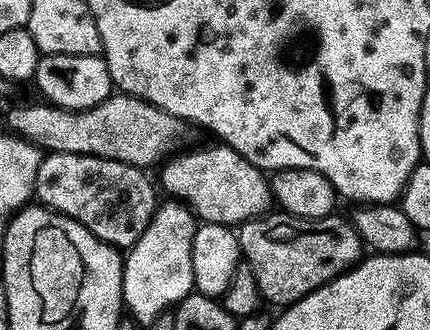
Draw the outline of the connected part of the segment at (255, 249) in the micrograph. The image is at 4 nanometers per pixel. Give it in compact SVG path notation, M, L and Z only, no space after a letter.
M267 213L256 219L249 219L247 223L241 224L236 231L243 260L252 269L252 273L256 277L256 285L260 285L260 293L267 304L289 305L300 301L320 285L324 285L335 279L337 275L349 271L363 258L362 238L356 233L354 224L349 218L338 219L339 216L333 214L323 219L301 219L285 213L274 214Z

